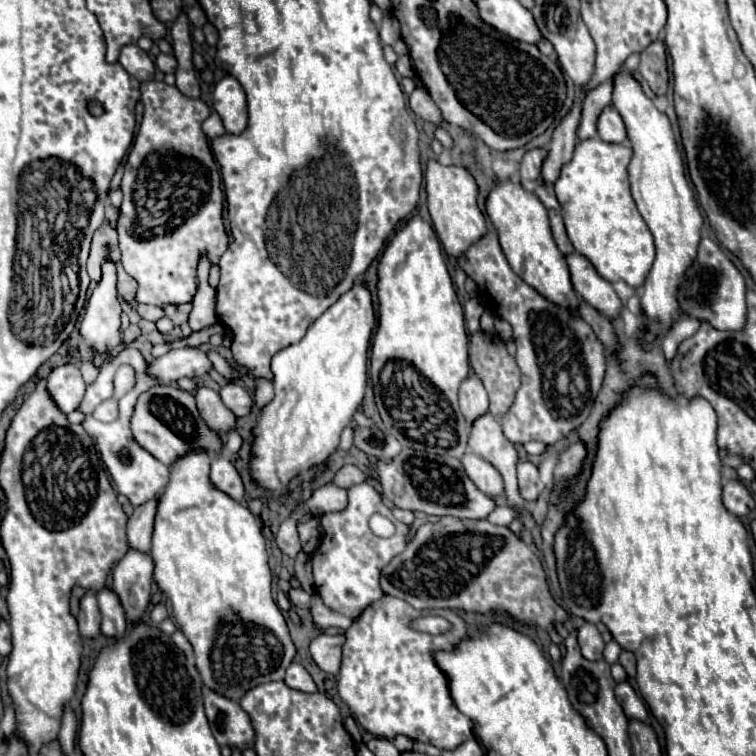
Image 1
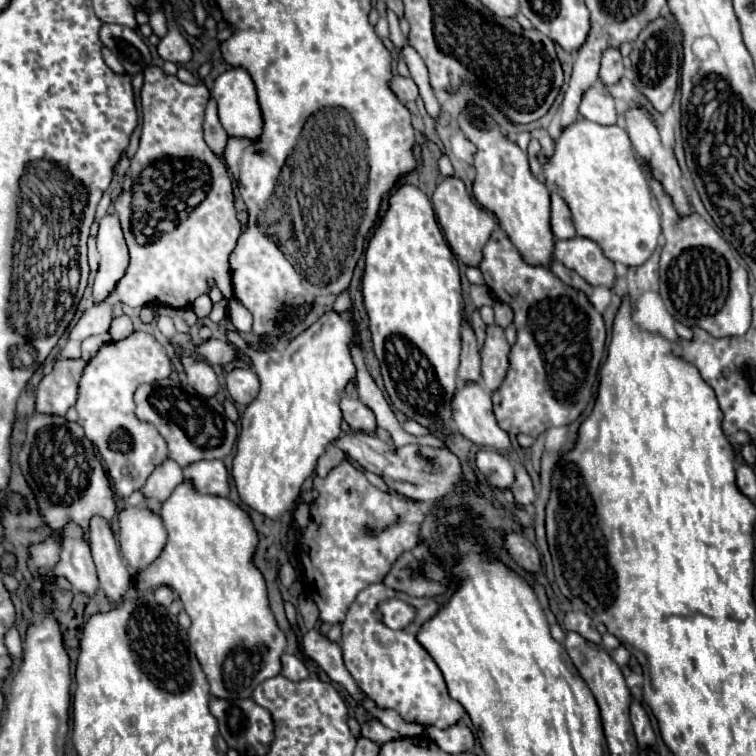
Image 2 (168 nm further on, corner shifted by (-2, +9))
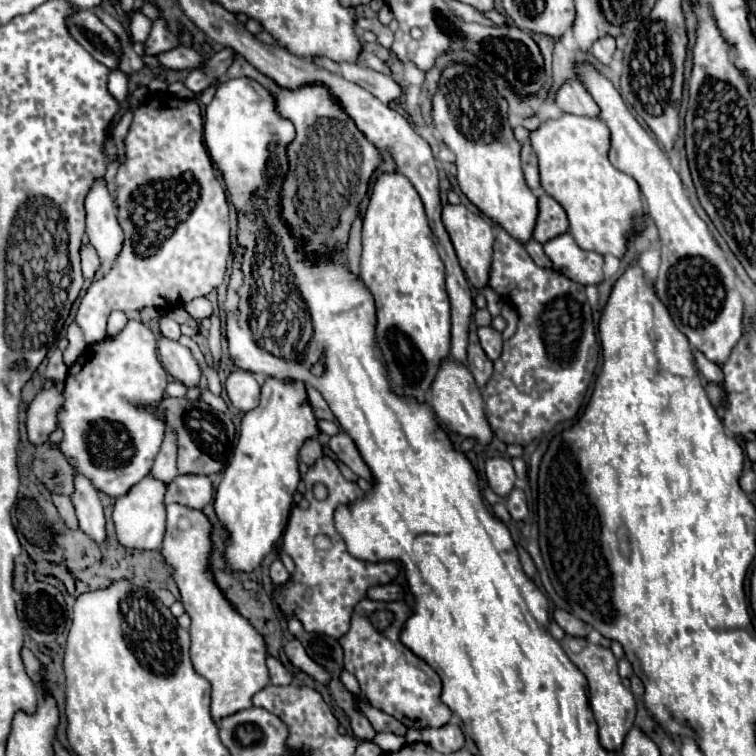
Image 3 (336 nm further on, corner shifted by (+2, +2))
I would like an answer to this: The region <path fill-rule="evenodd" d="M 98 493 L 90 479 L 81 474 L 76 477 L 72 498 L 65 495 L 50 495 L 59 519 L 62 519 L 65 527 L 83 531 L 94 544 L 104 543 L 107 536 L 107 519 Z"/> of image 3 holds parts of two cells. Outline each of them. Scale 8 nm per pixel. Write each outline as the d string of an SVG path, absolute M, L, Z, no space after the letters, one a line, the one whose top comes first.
M82 474L76 477L71 500L79 521L79 530L88 535L94 544L104 543L107 536L107 519L98 493L88 477Z
M51 494L50 496L53 505L56 507L59 519L62 519L65 527L71 528L71 530L79 530L79 521L78 518L76 518L76 512L71 498L56 494Z

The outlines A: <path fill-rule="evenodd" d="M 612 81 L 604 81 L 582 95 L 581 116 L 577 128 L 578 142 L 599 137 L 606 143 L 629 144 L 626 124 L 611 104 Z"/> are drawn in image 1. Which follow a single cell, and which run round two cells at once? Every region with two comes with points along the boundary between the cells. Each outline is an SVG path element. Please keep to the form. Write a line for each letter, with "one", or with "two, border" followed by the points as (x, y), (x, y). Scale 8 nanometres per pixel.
A: two, border (611, 104), (608, 104), (597, 118), (597, 135)

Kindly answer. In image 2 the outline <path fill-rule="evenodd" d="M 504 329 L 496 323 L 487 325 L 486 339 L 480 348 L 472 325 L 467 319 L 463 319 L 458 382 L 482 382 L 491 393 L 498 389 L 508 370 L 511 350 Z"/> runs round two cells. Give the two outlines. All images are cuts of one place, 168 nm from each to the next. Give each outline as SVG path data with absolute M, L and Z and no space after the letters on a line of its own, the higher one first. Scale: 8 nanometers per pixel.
M463 319L461 329L461 354L459 356L458 382L482 382L480 347L477 338L467 319Z
M496 323L487 325L486 339L484 345L480 348L482 383L491 393L498 389L501 381L504 380L505 372L508 370L508 356L511 345L506 341L504 329Z

